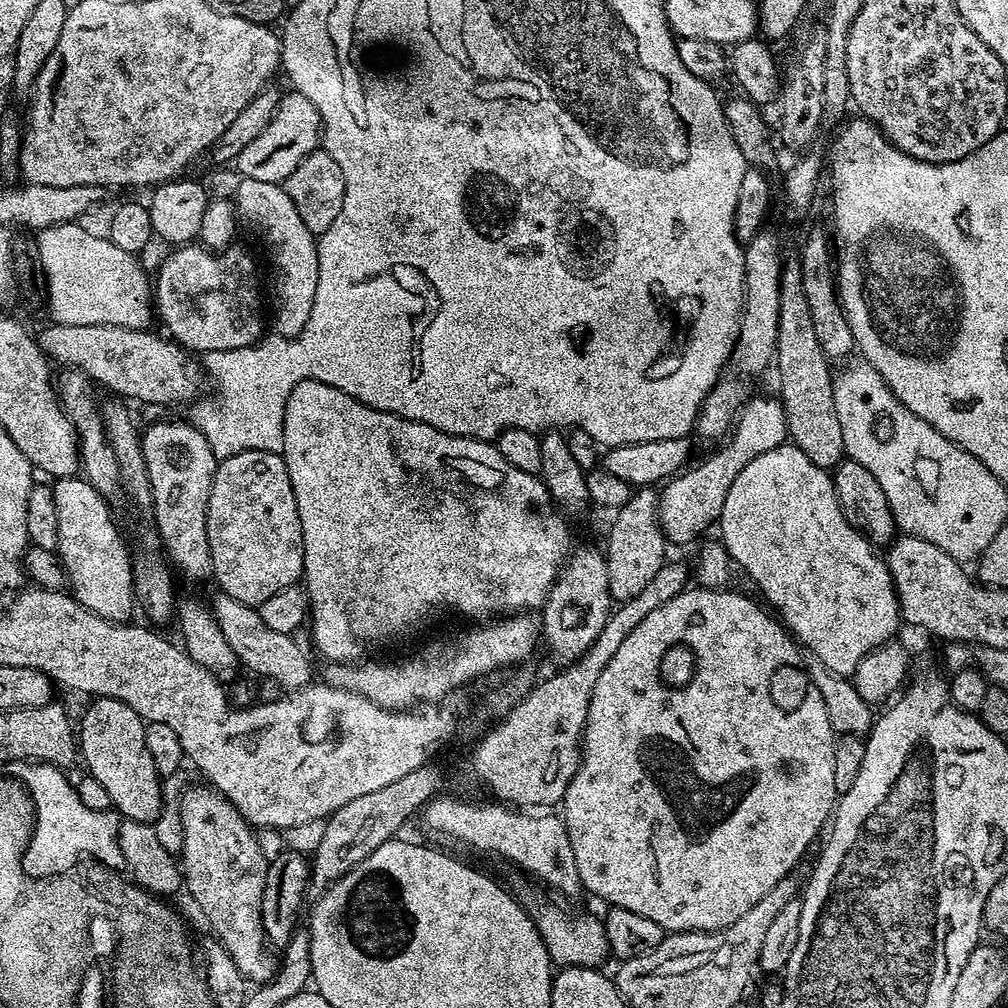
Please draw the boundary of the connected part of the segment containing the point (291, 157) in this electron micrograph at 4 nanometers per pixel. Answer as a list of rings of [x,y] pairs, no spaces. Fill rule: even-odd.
[[[288,90],[281,95],[280,104],[266,128],[243,147],[242,154],[236,156],[234,168],[240,171],[239,175],[243,178],[280,184],[288,179],[294,166],[298,166],[306,154],[317,151],[321,140],[322,125],[314,102],[310,102],[310,98],[305,98],[303,94]]]

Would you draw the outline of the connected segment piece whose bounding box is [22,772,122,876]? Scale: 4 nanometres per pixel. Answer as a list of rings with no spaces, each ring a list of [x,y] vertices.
[[[30,772],[30,777],[34,795],[40,796],[40,804],[48,804],[48,812],[36,815],[36,825],[22,858],[22,870],[26,875],[56,872],[68,865],[78,852],[92,852],[107,864],[120,864],[122,852],[116,837],[120,824],[112,824],[112,810],[86,810],[86,806],[82,806],[82,798],[78,798],[75,783],[67,775],[60,780],[48,780],[48,784],[40,784],[40,772]]]

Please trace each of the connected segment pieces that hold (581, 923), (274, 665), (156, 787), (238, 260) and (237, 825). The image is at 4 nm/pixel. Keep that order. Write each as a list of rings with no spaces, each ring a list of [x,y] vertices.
[[[527,883],[521,886],[519,895],[528,915],[536,924],[553,965],[560,968],[600,968],[603,960],[610,956],[603,919],[599,915],[587,916],[584,912],[567,912],[562,905],[536,892],[535,883]]]
[[[217,591],[215,595],[212,604],[210,603],[211,614],[218,622],[218,630],[222,630],[222,638],[230,642],[230,650],[234,650],[237,661],[243,667],[245,664],[249,668],[249,673],[273,680],[278,687],[284,688],[280,690],[305,688],[313,683],[312,664],[308,661],[307,654],[300,649],[295,635],[287,636],[270,630],[270,626],[262,622],[259,611],[253,605],[238,602],[222,591]]]
[[[101,696],[93,699],[84,712],[80,724],[78,720],[78,752],[87,775],[102,782],[106,794],[110,794],[112,808],[125,820],[152,824],[160,817],[160,784],[162,777],[154,770],[150,750],[146,750],[145,720],[126,702]]]
[[[196,242],[182,244],[169,251],[156,276],[154,272],[155,315],[168,327],[167,335],[189,353],[238,350],[265,335],[256,264],[246,249],[236,247],[214,253]]]
[[[211,786],[203,787],[188,788],[178,796],[182,818],[182,842],[178,863],[183,873],[183,887],[192,895],[197,910],[212,927],[211,935],[234,960],[234,966],[238,966],[245,981],[259,986],[271,980],[278,967],[277,957],[270,954],[272,952],[268,939],[264,936],[262,922],[262,896],[266,887],[269,861],[262,854],[260,837],[254,831],[253,825],[249,824],[246,818],[242,818],[240,811],[221,792]]]

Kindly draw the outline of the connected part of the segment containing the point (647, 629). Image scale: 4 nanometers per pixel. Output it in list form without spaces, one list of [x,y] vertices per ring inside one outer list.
[[[688,586],[684,591],[670,598],[669,601],[662,602],[656,610],[651,610],[650,614],[638,623],[622,642],[622,646],[615,651],[598,676],[594,685],[592,697],[589,700],[588,713],[584,724],[582,735],[582,747],[580,749],[580,765],[574,774],[568,789],[565,791],[562,801],[562,819],[564,828],[568,831],[570,846],[574,850],[574,862],[578,862],[578,878],[580,879],[583,891],[593,892],[600,900],[605,900],[605,905],[621,908],[622,910],[634,910],[634,914],[642,914],[642,918],[650,918],[650,922],[658,922],[658,926],[664,928],[665,933],[673,932],[719,932],[722,928],[729,928],[746,910],[758,906],[782,878],[793,875],[797,871],[796,863],[804,856],[804,851],[812,844],[812,839],[820,832],[820,827],[829,823],[834,809],[838,803],[838,797],[834,790],[834,746],[836,745],[837,733],[833,732],[830,726],[830,718],[826,714],[826,702],[822,694],[818,694],[818,686],[810,678],[810,674],[804,668],[804,656],[798,647],[797,641],[793,639],[783,623],[763,603],[755,604],[748,596],[743,596],[740,592],[732,592],[728,588],[701,588],[699,586]]]

